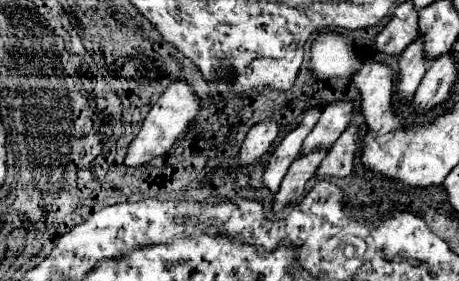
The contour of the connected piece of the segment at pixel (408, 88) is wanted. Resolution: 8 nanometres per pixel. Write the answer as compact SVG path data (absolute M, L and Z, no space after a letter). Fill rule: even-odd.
M418 37L400 55L400 73L398 73L396 91L404 101L412 99L428 67L430 67L430 59L424 55L424 39Z

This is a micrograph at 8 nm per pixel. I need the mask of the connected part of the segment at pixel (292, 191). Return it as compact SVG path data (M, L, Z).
M316 149L316 151L310 151L306 155L298 155L292 161L292 165L290 165L282 185L280 185L280 191L276 195L276 207L290 205L302 197L306 181L316 175L318 165L326 157L326 153L328 153L326 149Z

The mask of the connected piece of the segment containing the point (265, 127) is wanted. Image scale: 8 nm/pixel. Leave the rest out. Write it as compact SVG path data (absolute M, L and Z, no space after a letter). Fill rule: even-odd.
M264 119L256 125L252 125L252 129L248 131L242 149L240 149L240 163L242 165L250 165L256 159L260 159L270 145L274 143L274 139L280 133L280 125L274 119Z

